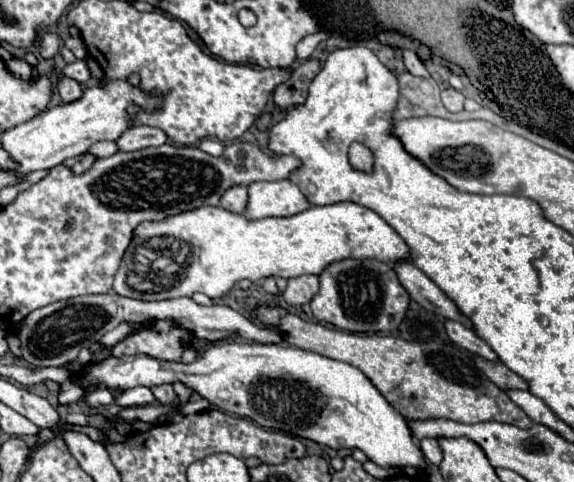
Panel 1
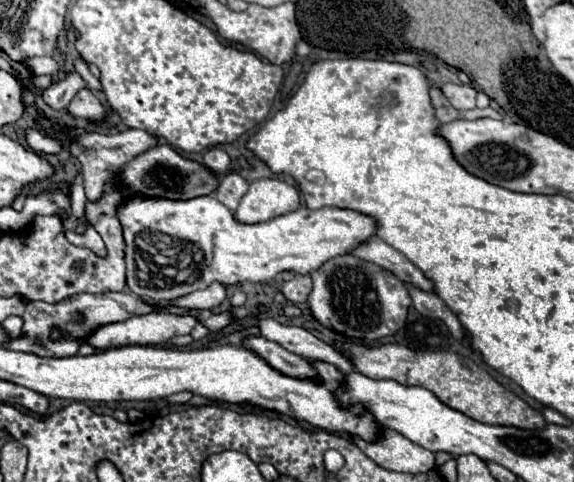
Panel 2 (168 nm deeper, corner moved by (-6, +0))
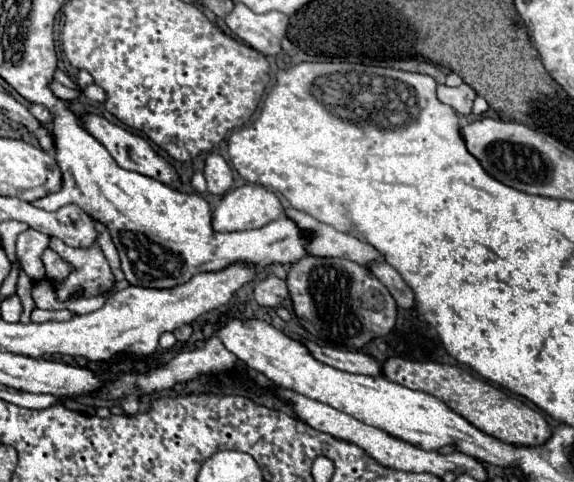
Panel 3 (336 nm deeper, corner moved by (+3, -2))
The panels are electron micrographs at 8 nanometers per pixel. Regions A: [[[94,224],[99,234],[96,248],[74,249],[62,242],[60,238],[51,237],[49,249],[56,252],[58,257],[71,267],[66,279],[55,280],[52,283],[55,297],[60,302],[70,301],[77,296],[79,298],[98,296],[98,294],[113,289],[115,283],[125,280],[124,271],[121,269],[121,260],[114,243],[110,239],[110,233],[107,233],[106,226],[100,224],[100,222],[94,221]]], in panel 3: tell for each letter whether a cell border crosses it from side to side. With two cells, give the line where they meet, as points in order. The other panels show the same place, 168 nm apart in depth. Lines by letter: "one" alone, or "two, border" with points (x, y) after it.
A: two, border (98, 245), (108, 262), (115, 282)

